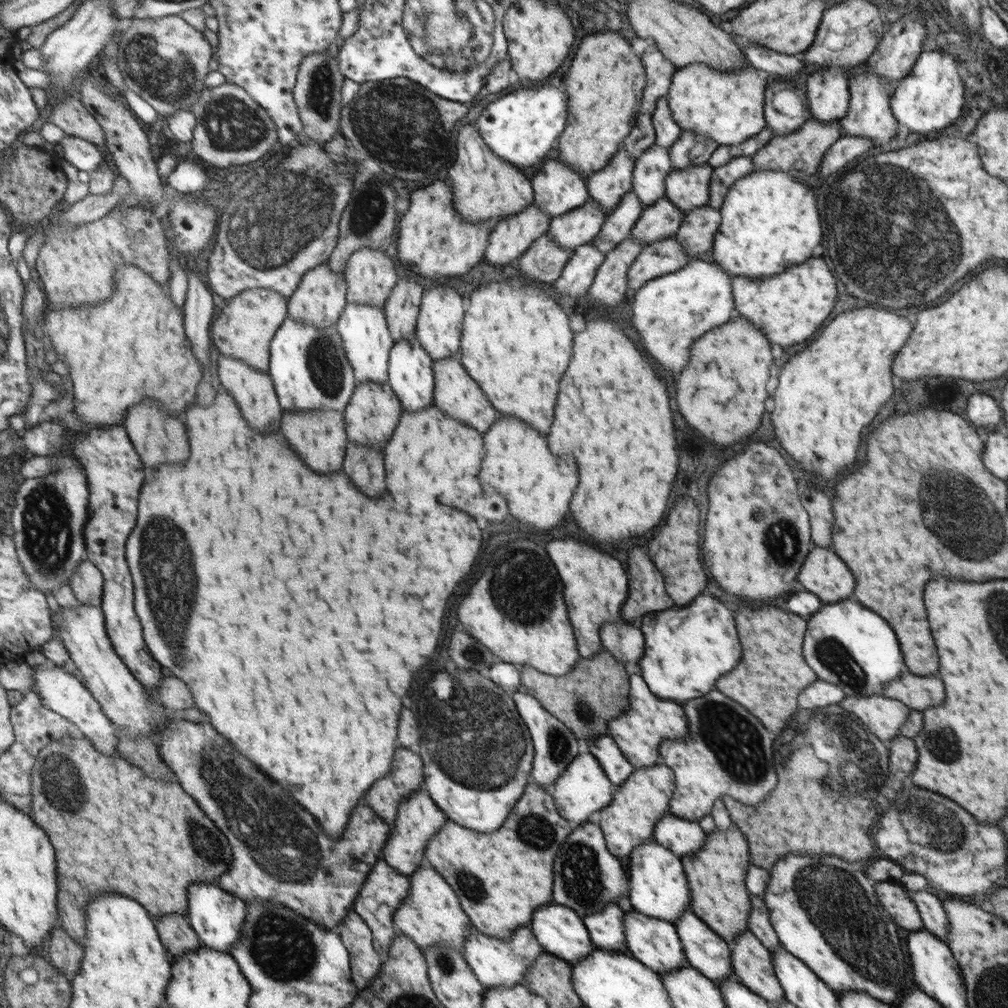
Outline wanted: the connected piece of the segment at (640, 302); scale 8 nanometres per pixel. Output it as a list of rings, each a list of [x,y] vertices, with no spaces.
[[[708,257],[693,258],[678,272],[648,281],[636,291],[634,304],[632,304],[632,322],[638,332],[640,346],[644,346],[648,354],[656,356],[656,362],[660,362],[664,370],[680,372],[688,362],[692,342],[700,338],[704,332],[728,322],[734,310],[735,300],[732,300],[732,287],[730,286],[730,275],[721,266],[710,264]]]

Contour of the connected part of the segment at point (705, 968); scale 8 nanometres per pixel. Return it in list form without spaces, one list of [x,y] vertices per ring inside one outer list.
[[[690,908],[683,910],[674,925],[683,942],[688,966],[717,984],[734,974],[730,943],[716,934]]]

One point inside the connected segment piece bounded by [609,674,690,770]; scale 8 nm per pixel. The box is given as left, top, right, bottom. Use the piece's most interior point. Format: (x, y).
(640, 730)

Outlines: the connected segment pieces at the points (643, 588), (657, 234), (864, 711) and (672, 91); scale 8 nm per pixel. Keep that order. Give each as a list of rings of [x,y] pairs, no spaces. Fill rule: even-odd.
[[[632,546],[628,550],[628,574],[632,574],[632,588],[620,614],[624,621],[638,625],[644,616],[668,608],[665,578],[660,571],[642,548]]]
[[[668,197],[659,198],[654,204],[644,207],[640,218],[631,228],[631,237],[637,238],[643,248],[646,248],[650,243],[662,241],[663,238],[674,237],[679,232],[680,225],[686,219],[686,215]]]
[[[883,694],[869,697],[844,697],[838,704],[855,715],[866,729],[875,734],[889,748],[889,742],[898,734],[911,711],[898,699]]]
[[[694,63],[677,69],[666,96],[672,116],[683,131],[706,135],[715,140],[718,145],[735,145],[751,136],[756,136],[766,127],[764,102],[762,102],[764,90],[766,90],[766,82],[760,76],[758,68],[752,65],[731,71],[719,71],[704,63]]]

